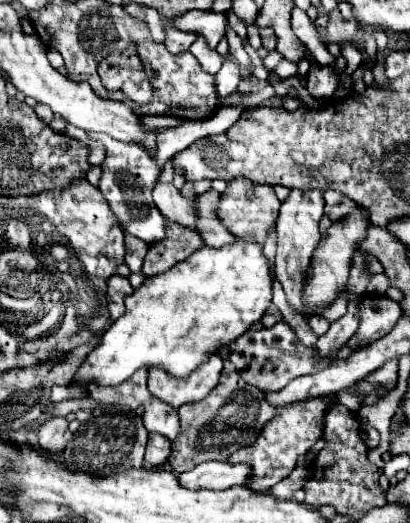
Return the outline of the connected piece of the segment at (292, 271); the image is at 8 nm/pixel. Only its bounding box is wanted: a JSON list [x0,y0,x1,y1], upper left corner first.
[274,189,324,309]

